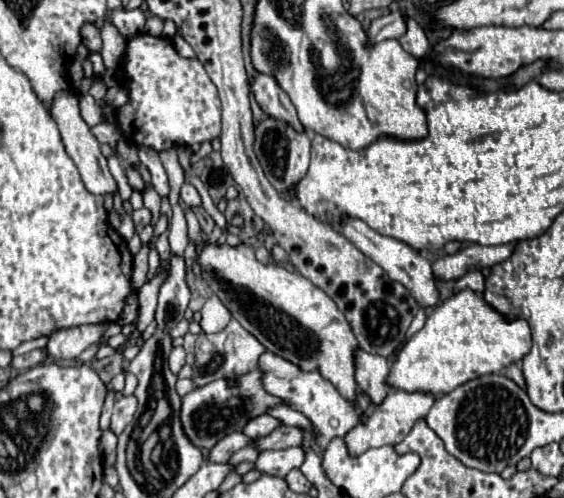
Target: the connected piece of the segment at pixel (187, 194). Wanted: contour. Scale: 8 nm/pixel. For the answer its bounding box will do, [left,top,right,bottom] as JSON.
[181,181,201,207]

